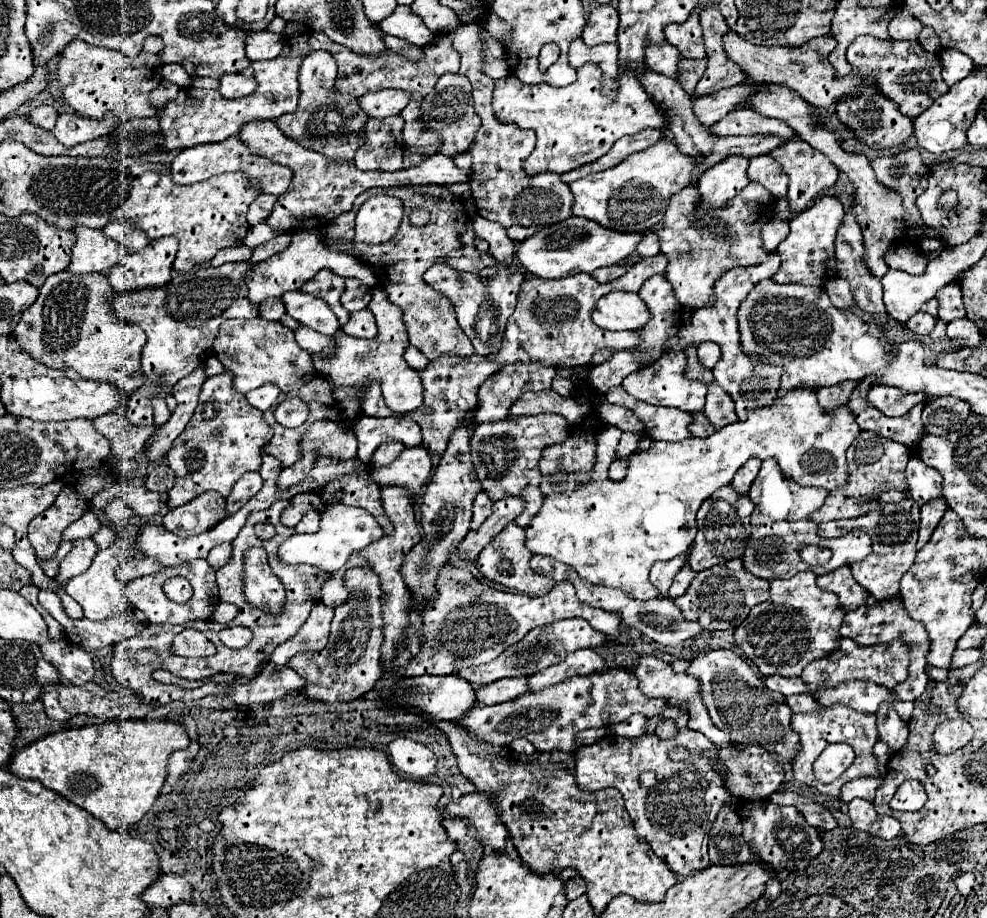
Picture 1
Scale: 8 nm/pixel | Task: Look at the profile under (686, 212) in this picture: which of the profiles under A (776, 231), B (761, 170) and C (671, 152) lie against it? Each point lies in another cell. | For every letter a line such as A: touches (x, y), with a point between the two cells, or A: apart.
A: touches (761, 238)
B: touches (764, 188)
C: touches (667, 205)

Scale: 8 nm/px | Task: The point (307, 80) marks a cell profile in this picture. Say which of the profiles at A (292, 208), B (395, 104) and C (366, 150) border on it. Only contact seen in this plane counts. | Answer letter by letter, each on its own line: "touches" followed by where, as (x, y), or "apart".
A: touches (306, 147)
B: touches (361, 108)
C: touches (362, 139)

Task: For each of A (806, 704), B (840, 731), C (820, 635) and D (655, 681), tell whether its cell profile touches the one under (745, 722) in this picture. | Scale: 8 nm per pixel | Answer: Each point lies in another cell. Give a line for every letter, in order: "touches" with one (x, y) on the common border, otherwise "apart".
A: touches (788, 705)
B: touches (798, 736)
C: touches (744, 658)
D: touches (705, 704)

